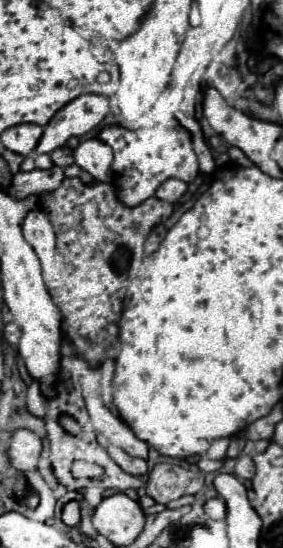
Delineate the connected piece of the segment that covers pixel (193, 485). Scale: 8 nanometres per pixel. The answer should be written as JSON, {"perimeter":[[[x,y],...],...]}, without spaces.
{"perimeter":[[[163,462],[157,464],[149,474],[147,494],[159,504],[167,504],[185,494],[197,494],[203,488],[203,484],[205,484],[203,472],[193,472],[183,466]]]}

